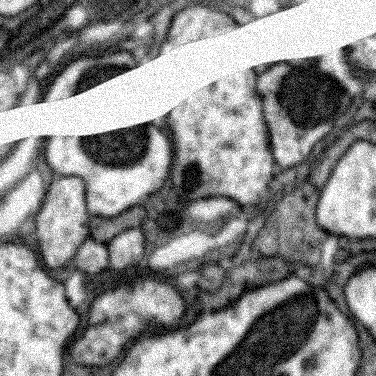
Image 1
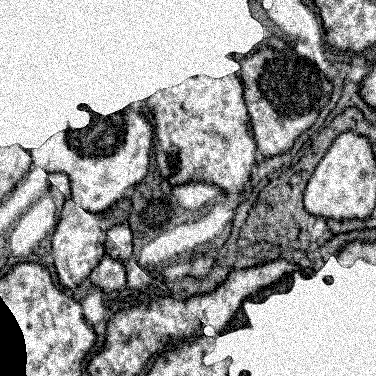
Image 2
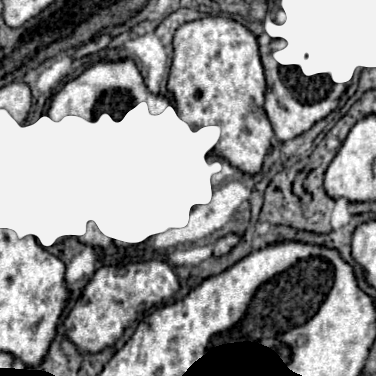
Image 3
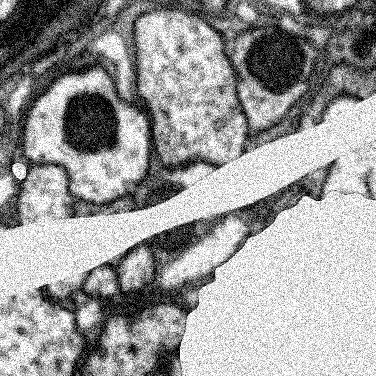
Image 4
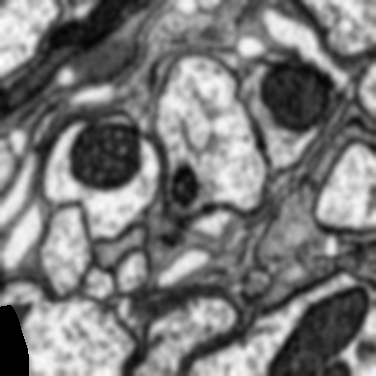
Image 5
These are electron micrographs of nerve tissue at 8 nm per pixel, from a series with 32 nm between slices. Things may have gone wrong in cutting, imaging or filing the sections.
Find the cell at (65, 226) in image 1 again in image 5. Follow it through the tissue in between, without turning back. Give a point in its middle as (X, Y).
(66, 253)

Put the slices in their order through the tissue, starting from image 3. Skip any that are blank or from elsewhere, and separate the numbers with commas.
3, 4, 2, 1, 5

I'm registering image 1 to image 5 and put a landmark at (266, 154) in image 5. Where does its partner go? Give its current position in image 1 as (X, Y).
(275, 154)

